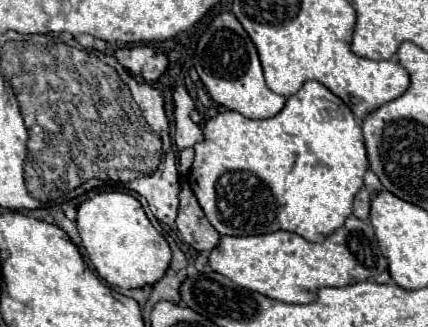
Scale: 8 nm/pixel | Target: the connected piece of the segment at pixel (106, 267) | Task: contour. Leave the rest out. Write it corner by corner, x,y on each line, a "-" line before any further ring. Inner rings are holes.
100,191
78,207
76,217
82,245
98,275
116,287
154,285
170,265
170,247
146,217
140,201
122,191

